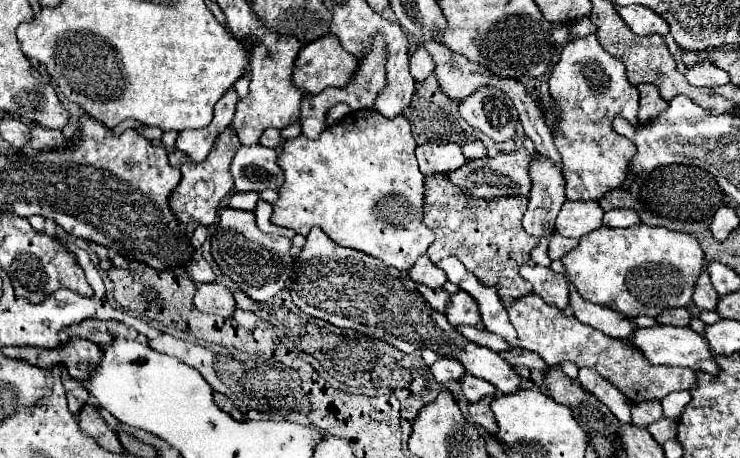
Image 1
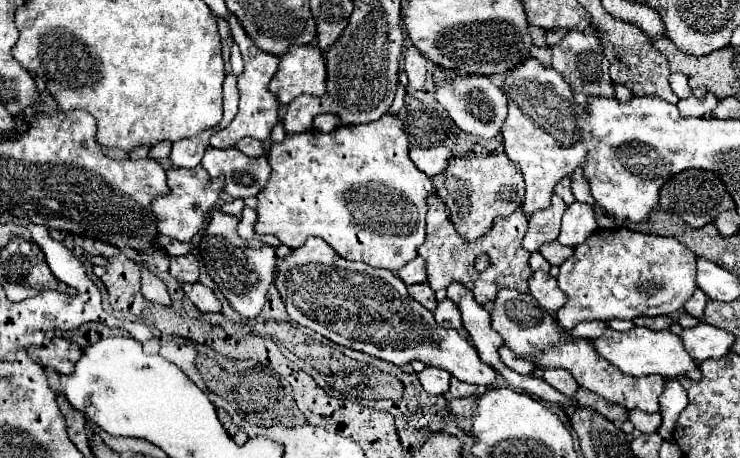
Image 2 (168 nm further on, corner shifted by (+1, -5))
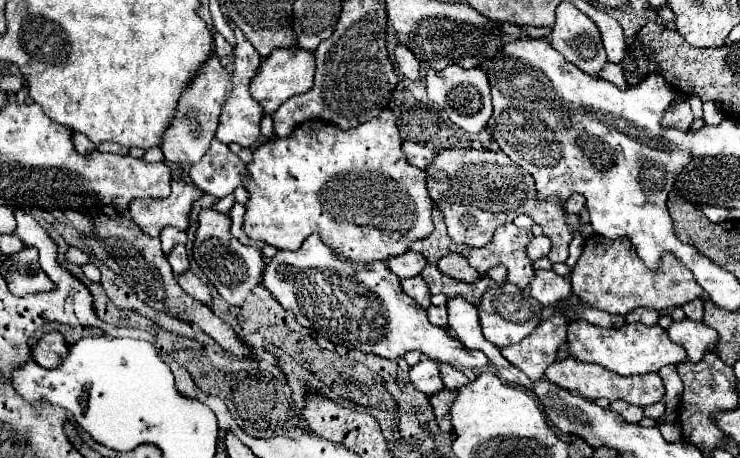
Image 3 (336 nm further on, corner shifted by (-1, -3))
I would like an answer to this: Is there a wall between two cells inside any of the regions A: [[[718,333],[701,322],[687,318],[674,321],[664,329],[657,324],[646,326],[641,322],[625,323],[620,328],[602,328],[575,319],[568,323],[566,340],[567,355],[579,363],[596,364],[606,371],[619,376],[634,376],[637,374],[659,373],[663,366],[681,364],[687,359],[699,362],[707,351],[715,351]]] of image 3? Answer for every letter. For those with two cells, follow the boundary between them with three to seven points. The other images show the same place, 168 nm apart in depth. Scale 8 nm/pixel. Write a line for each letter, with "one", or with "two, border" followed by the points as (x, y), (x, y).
A: two, border (665, 329), (664, 332), (685, 351), (687, 358)

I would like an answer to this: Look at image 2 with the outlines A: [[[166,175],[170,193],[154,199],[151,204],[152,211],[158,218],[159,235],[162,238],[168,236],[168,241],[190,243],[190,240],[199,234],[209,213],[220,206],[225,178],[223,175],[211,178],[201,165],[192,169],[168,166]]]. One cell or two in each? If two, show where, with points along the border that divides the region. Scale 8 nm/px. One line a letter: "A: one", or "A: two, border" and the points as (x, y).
A: one

